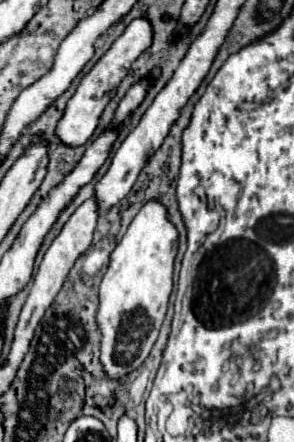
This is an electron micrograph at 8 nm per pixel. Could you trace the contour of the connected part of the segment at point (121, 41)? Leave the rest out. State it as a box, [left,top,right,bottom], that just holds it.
[56,18,154,146]

